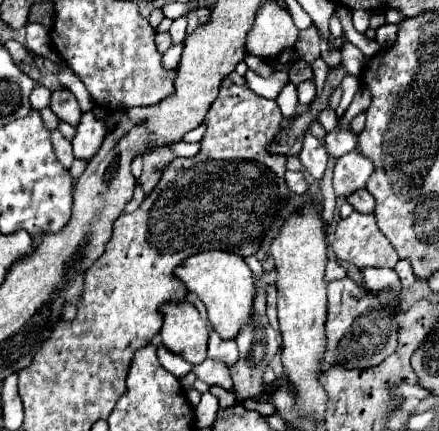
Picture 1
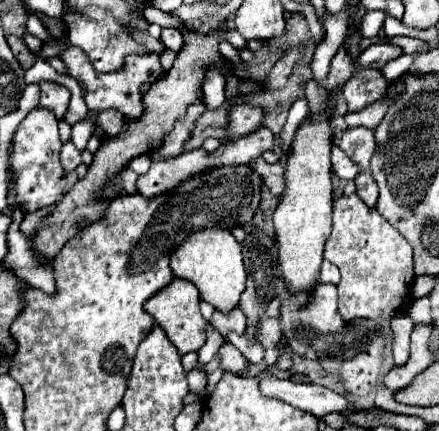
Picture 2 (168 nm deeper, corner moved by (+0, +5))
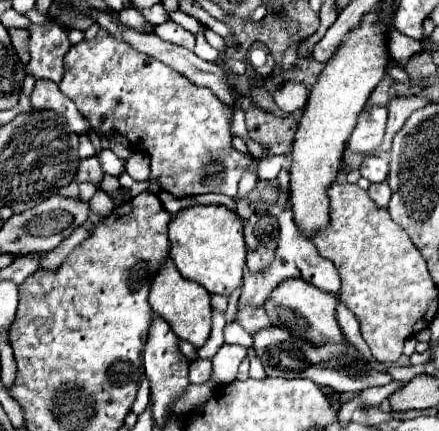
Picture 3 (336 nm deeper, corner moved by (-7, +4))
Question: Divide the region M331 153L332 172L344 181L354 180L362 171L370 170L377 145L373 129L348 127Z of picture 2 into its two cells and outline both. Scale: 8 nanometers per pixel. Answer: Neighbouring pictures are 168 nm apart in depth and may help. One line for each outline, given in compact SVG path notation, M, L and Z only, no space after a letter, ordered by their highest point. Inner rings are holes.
M348 127L343 131L338 146L362 171L370 170L370 162L376 153L377 145L373 129L368 127Z
M334 144L331 153L332 172L344 181L354 180L362 172L362 167L356 165L338 144Z

